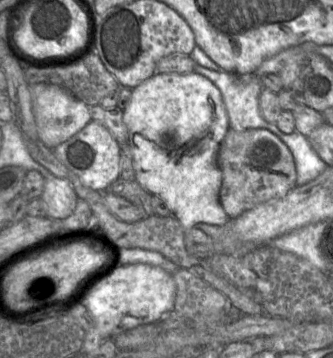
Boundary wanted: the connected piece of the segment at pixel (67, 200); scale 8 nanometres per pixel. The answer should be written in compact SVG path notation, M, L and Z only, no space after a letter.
M54 175L45 178L41 199L49 218L63 220L69 217L75 210L78 198L68 181Z

